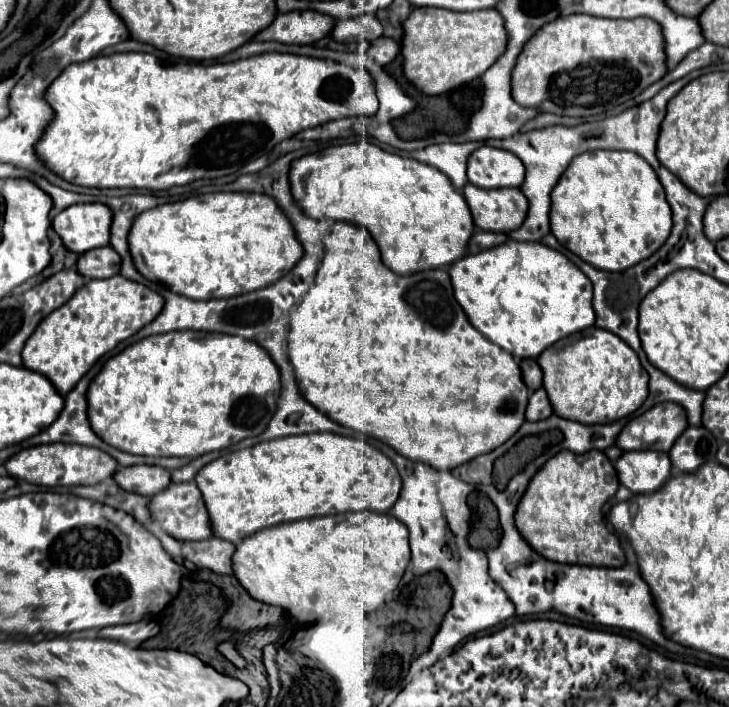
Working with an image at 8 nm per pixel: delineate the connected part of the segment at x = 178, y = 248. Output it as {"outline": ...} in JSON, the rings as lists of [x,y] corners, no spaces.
{"outline":[[[245,191],[205,193],[143,211],[129,231],[129,249],[137,271],[145,279],[165,283],[171,291],[189,299],[223,299],[267,287],[289,273],[303,257],[303,245],[295,235],[293,223],[277,201],[263,193]]]}

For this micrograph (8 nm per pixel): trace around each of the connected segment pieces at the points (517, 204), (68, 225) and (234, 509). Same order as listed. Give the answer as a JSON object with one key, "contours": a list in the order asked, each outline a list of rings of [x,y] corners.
{"contours":[[[[471,183],[463,187],[463,195],[473,213],[473,221],[483,231],[511,233],[527,217],[529,201],[521,189],[479,189]]],[[[85,203],[85,205],[71,205],[59,215],[53,217],[53,229],[63,239],[63,245],[69,251],[85,253],[95,247],[107,247],[111,237],[111,209],[103,203]]],[[[309,433],[291,435],[265,443],[257,443],[249,449],[231,451],[197,473],[197,487],[203,493],[205,505],[209,509],[211,525],[215,537],[233,541],[235,545],[247,535],[271,527],[275,523],[307,519],[317,515],[335,515],[347,511],[389,511],[401,493],[401,475],[395,463],[383,455],[377,447],[363,441],[337,433]]]]}

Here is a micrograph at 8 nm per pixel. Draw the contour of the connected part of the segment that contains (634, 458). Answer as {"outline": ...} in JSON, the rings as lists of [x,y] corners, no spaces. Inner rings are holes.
{"outline":[[[625,451],[617,465],[621,485],[633,493],[657,491],[671,475],[669,453],[661,451]]]}

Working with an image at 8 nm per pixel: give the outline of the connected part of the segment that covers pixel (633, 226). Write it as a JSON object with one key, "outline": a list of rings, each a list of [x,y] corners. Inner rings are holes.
{"outline":[[[589,151],[577,155],[551,193],[551,233],[589,265],[625,271],[651,257],[673,227],[665,189],[653,167],[631,151]]]}

